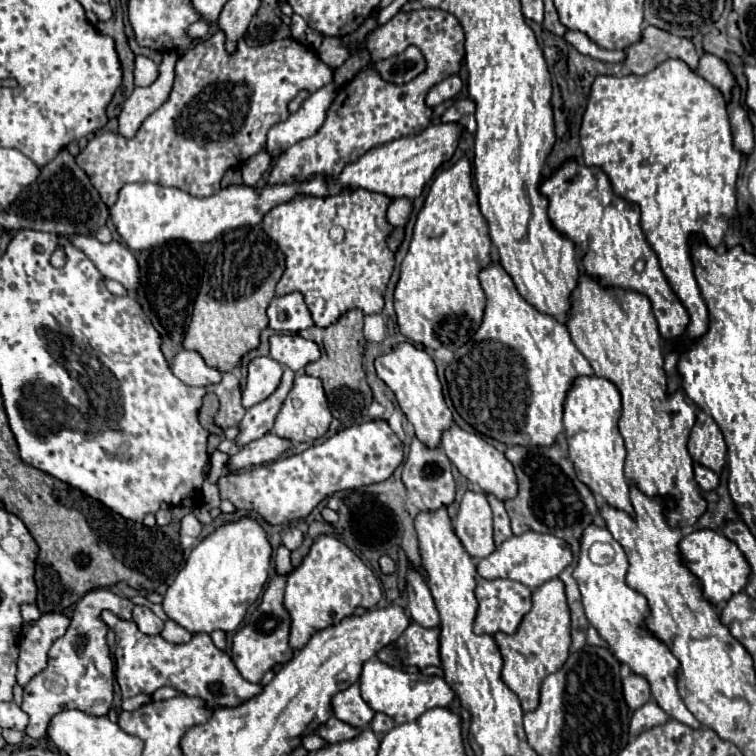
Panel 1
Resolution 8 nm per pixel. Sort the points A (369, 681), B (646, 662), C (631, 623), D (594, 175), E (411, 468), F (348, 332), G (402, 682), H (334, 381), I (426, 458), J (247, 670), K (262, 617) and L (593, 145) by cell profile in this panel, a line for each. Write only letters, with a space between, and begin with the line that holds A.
A G
B C
D
E I
F H
J K
L

